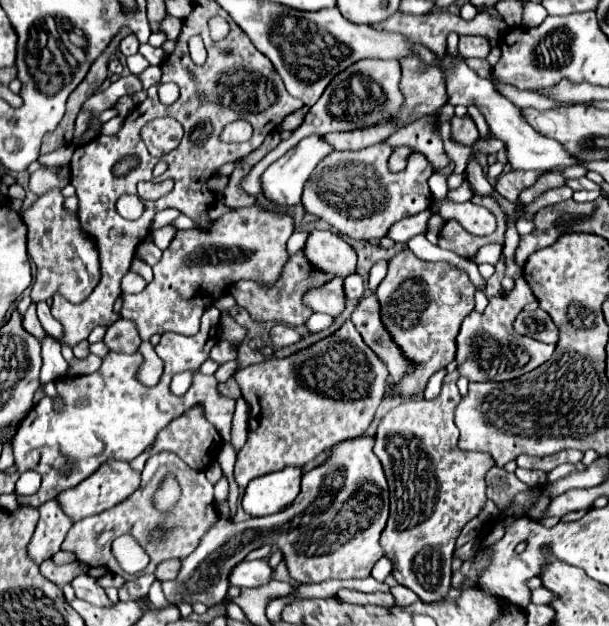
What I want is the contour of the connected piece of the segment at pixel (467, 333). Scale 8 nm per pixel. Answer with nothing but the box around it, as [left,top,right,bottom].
[456,276,554,382]

